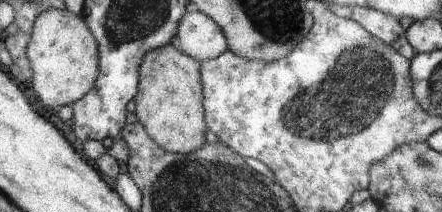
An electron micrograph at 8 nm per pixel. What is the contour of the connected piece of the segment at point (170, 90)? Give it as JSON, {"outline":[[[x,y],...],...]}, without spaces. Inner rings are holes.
{"outline":[[[171,43],[161,48],[151,49],[141,59],[138,69],[138,87],[134,96],[136,115],[139,122],[153,138],[153,141],[171,153],[191,153],[205,145],[206,127],[202,105],[202,84],[200,81],[200,62],[182,53]]]}

